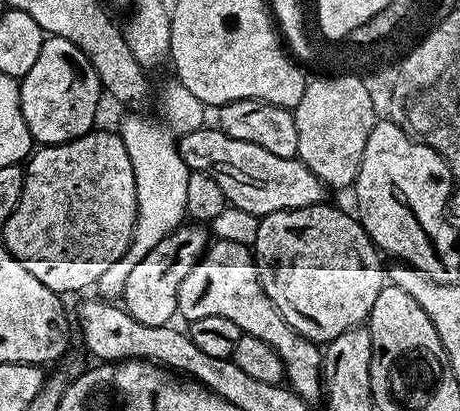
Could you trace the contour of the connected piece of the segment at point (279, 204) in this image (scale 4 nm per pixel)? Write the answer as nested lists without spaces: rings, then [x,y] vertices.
[[[205,126],[185,132],[179,137],[178,147],[182,162],[189,172],[210,174],[226,194],[229,205],[238,210],[262,217],[278,210],[294,210],[325,203],[326,186],[298,158],[278,158],[254,142],[230,138],[219,127]]]

